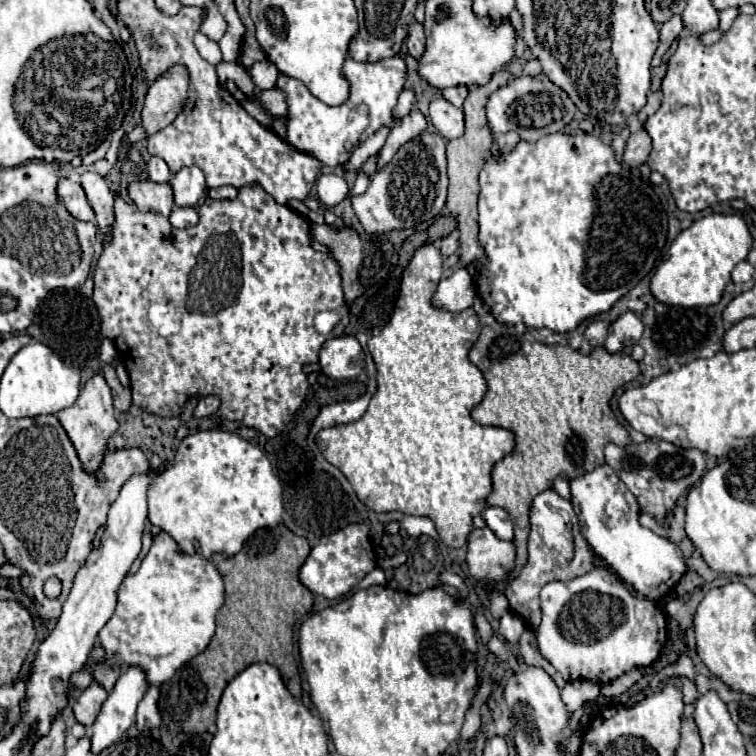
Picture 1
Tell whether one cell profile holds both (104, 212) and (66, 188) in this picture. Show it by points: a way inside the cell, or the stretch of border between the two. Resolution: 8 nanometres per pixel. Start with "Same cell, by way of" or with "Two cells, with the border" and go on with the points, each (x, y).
Two cells, with the border (76, 178), (81, 187), (83, 187), (83, 191), (85, 191), (85, 195), (96, 215), (95, 221)

